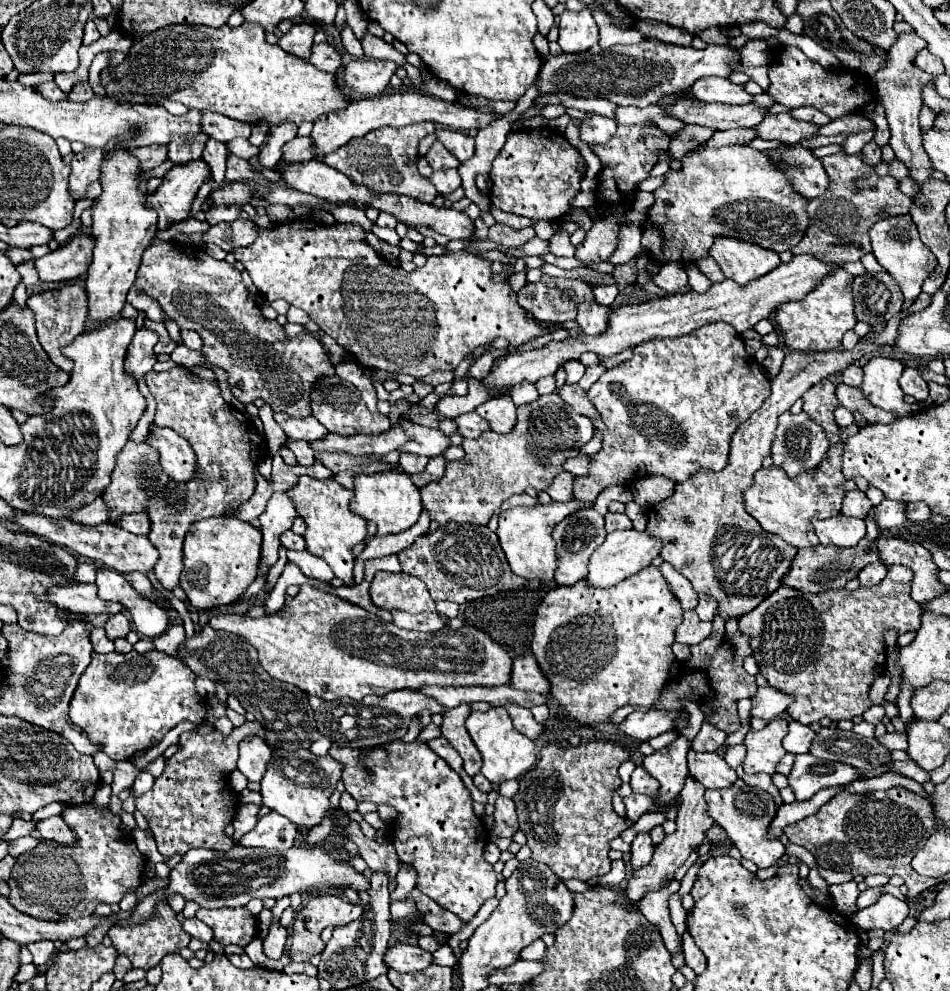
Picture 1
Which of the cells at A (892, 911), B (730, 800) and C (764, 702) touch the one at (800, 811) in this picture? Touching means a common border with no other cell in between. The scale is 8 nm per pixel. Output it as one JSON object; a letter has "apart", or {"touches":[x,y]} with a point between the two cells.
{"A":"apart","B":{"touches":[769,828]},"C":"apart"}

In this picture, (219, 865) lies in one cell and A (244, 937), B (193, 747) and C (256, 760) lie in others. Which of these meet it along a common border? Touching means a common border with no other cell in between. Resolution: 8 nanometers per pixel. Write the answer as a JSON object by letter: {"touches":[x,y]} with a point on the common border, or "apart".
{"A":{"touches":[222,907]},"B":{"touches":[209,849]},"C":"apart"}

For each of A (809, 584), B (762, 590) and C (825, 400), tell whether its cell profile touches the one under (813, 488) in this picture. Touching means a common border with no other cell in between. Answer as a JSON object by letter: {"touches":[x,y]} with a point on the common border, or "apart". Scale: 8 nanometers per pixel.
{"A":{"touches":[808,547]},"B":{"touches":[758,521]},"C":{"touches":[838,437]}}

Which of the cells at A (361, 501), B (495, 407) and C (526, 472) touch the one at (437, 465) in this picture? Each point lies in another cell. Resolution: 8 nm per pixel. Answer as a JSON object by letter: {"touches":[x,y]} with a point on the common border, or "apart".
{"A":{"touches":[412,482]},"B":"apart","C":{"touches":[436,480]}}

